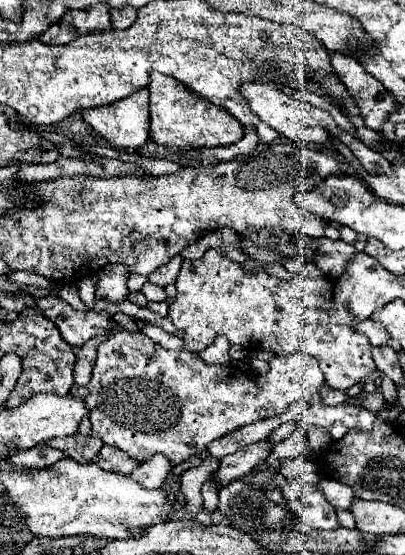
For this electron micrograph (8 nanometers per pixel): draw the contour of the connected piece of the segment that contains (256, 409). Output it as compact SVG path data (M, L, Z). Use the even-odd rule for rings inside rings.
M120 329L110 333L98 347L88 383L90 393L84 399L90 409L90 435L98 437L104 445L116 445L140 463L148 461L154 453L164 453L178 465L192 455L200 455L210 441L234 429L284 413L284 409L290 409L288 403L296 407L290 413L292 419L286 423L294 422L310 403L308 423L312 425L328 429L334 421L342 421L348 429L371 431L376 415L364 407L330 407L320 401L318 373L322 373L318 361L300 353L272 357L266 375L252 369L242 371L236 365L208 365L196 353L186 349L168 351L140 331Z

